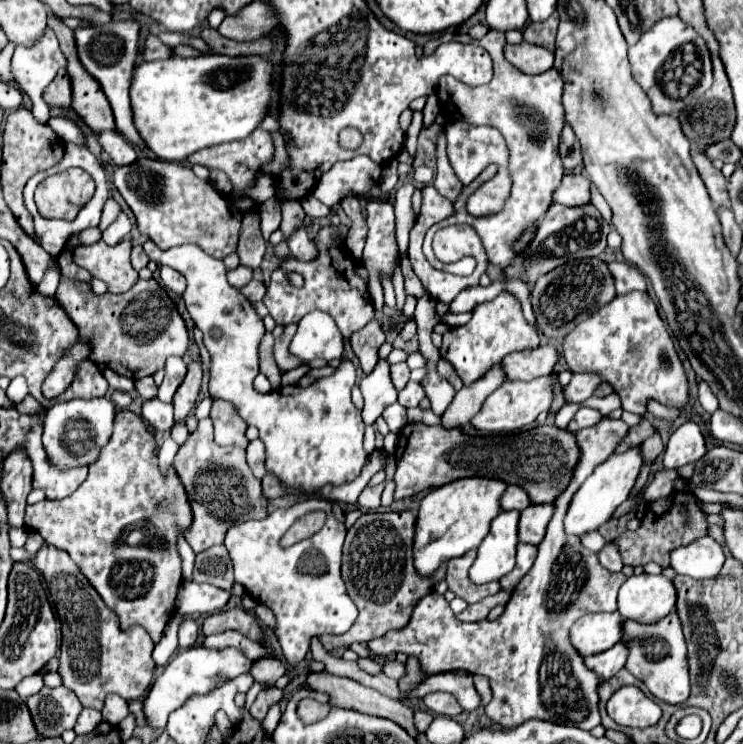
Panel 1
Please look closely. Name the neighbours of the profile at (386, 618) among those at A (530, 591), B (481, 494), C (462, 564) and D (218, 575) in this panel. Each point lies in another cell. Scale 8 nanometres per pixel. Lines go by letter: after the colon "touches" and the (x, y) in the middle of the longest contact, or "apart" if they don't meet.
A: touches (405, 624)
B: touches (414, 555)
C: touches (446, 571)
D: apart

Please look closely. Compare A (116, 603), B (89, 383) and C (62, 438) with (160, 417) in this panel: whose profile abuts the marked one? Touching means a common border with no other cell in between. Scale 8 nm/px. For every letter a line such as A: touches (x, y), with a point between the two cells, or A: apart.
A: touches (147, 423)
B: apart
C: apart

